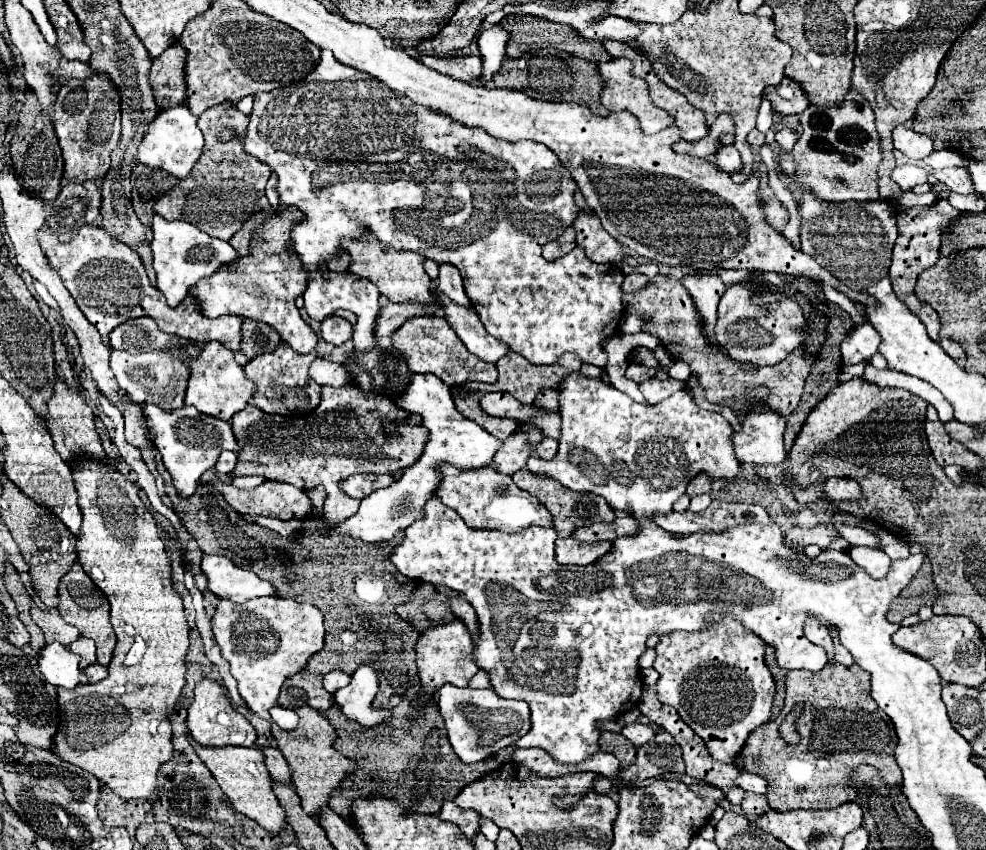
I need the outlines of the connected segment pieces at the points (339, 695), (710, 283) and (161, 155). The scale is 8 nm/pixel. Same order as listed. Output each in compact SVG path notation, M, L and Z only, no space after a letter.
M361 664L355 674L351 676L351 682L335 692L335 704L341 706L343 714L351 720L357 720L363 726L377 726L381 722L389 720L389 712L373 710L371 702L377 694L377 672L371 664Z
M687 274L683 278L683 286L691 292L699 314L705 322L705 336L717 346L715 340L715 320L717 320L717 304L725 292L725 284L717 274Z
M173 106L169 110L159 110L157 118L149 126L149 132L139 144L139 154L137 154L139 162L149 166L151 170L163 170L169 176L175 176L179 180L187 178L195 162L199 160L205 144L197 120L199 116L195 116L187 106Z

